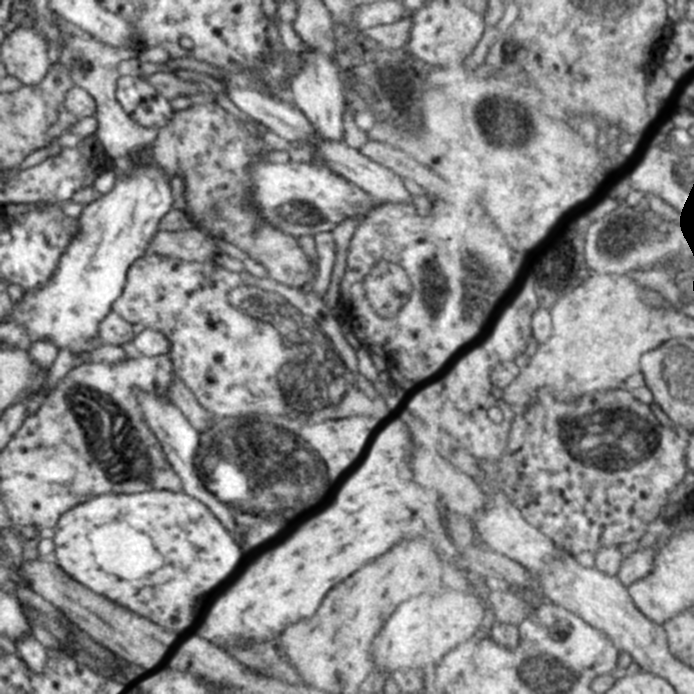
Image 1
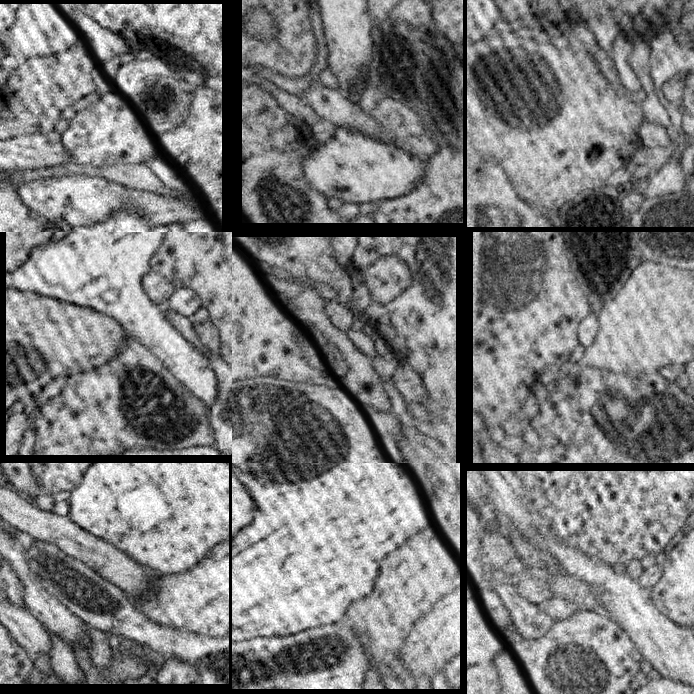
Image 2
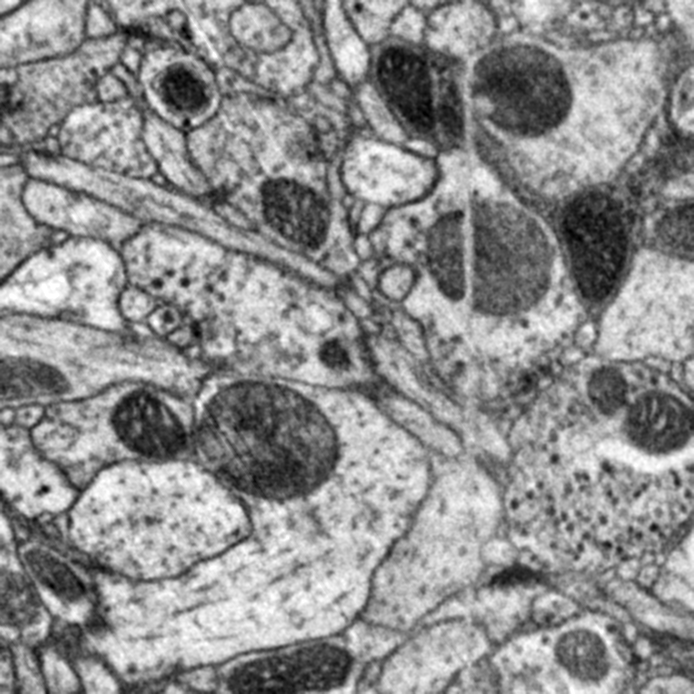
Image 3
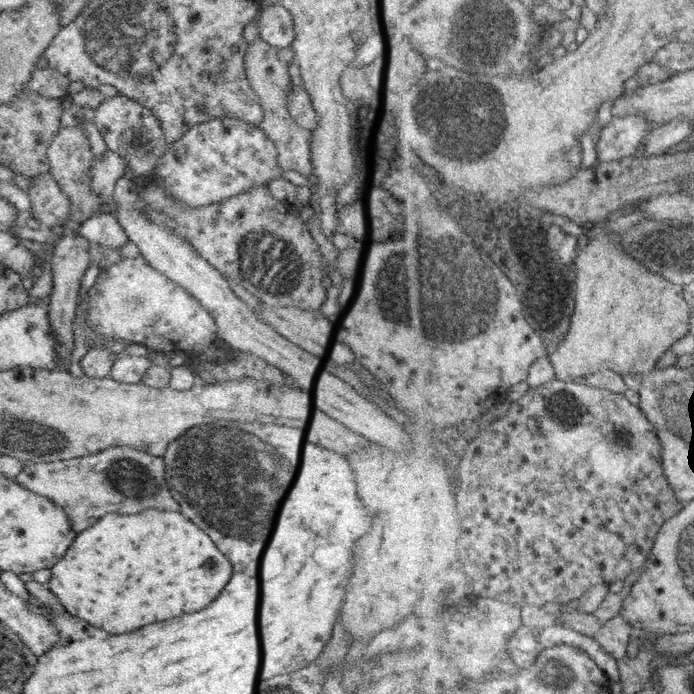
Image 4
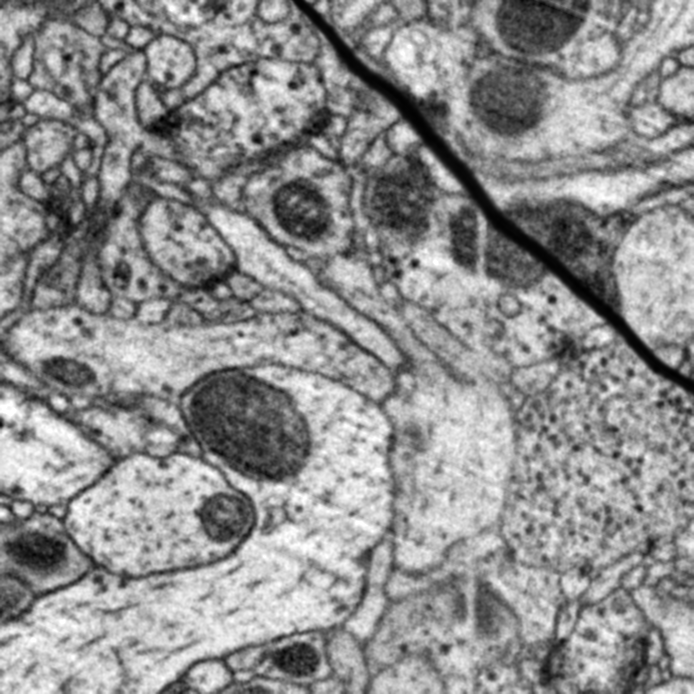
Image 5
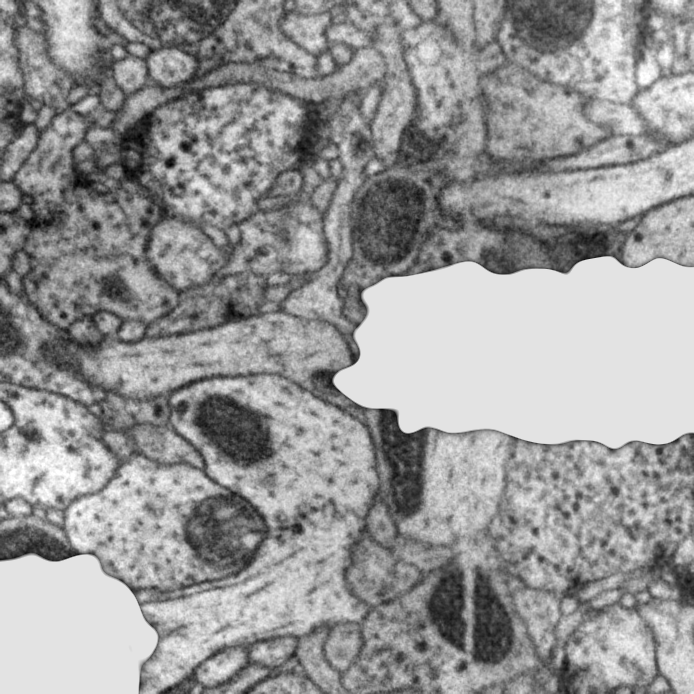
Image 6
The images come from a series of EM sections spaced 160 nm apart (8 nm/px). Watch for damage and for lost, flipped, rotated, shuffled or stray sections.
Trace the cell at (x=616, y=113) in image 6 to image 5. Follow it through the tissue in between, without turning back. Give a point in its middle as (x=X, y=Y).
(x=652, y=121)

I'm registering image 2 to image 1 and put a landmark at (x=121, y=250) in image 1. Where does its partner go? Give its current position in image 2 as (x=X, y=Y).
(x=150, y=215)

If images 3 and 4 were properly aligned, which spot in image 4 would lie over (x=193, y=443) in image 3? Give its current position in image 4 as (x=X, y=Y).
(x=171, y=492)

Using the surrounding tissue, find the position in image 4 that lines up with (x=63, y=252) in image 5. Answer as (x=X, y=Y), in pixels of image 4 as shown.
(x=25, y=316)

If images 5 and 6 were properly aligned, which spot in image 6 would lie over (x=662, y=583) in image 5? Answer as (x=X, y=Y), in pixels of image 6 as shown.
(x=656, y=597)

